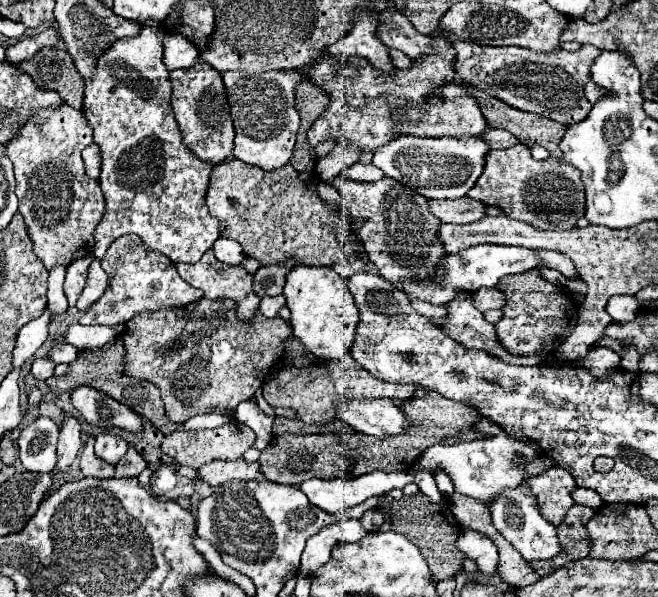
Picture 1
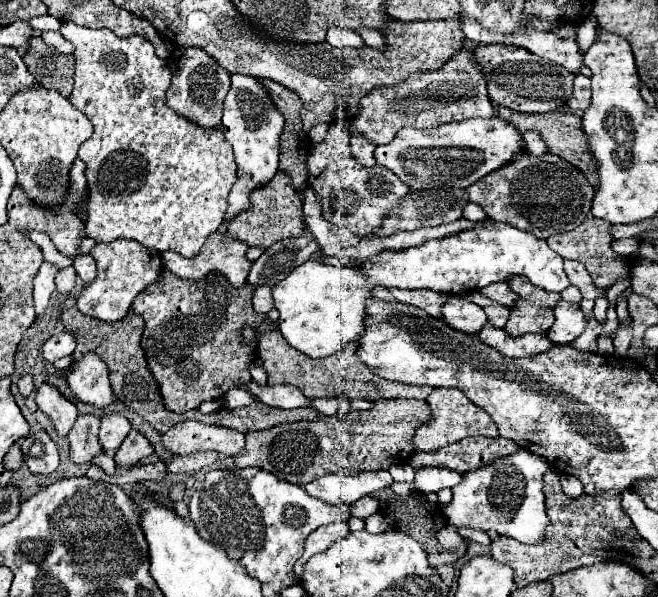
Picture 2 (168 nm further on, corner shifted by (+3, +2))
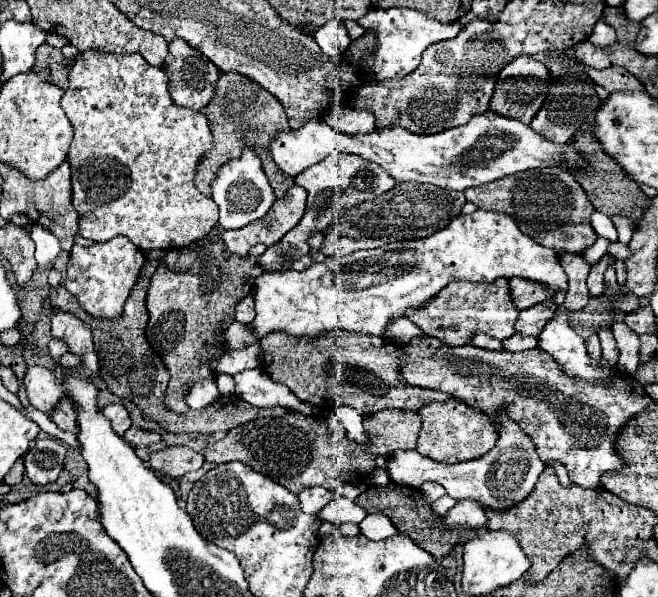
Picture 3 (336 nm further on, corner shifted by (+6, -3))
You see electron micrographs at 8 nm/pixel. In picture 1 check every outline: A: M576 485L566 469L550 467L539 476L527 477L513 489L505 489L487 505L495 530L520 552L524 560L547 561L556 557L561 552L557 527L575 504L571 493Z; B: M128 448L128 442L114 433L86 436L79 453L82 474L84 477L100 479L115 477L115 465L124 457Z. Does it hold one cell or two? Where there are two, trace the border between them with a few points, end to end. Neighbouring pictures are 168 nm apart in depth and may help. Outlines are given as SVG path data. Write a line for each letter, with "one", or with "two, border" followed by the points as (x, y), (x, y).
A: two, border (524, 480), (535, 496), (540, 512), (556, 527)
B: two, border (95, 436), (94, 452), (98, 457), (114, 465)

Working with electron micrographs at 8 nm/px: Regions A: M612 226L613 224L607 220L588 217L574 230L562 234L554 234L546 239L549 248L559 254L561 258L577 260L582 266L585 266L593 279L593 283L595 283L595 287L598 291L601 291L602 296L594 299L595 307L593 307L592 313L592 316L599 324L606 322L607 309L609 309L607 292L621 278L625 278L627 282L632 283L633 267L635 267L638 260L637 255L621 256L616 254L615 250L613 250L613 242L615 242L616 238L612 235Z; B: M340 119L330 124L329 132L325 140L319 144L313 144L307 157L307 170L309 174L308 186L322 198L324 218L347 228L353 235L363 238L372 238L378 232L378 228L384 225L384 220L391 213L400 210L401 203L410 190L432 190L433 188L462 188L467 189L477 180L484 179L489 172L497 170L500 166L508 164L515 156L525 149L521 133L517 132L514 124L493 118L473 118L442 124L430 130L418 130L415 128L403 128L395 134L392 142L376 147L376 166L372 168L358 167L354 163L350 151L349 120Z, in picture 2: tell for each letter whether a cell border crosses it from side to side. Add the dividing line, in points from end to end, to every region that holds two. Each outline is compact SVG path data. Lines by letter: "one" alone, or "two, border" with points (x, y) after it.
A: one
B: two, border (376, 165), (380, 164), (388, 168), (410, 189)

